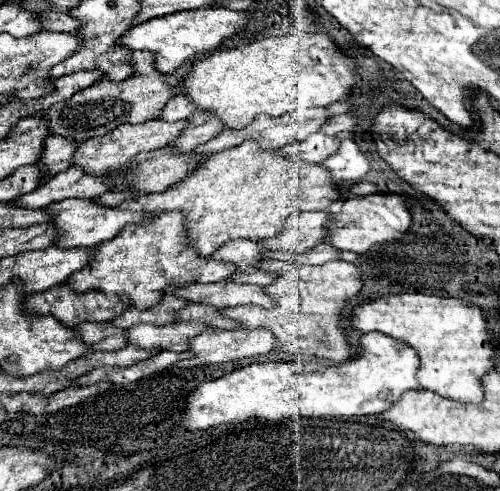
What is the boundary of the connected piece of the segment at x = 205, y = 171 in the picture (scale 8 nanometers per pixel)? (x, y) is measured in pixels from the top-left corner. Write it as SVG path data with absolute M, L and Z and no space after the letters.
M248 140L246 144L234 146L226 152L216 152L206 158L206 164L198 170L198 174L188 176L182 180L182 184L176 184L174 188L168 188L160 194L148 194L138 200L126 200L118 208L128 210L150 210L150 212L170 212L180 210L186 214L186 228L194 240L196 250L202 256L212 256L218 248L222 248L228 240L236 238L250 238L250 240L264 240L274 238L282 228L290 214L300 210L328 210L332 202L340 200L338 182L330 176L330 170L320 164L308 164L308 162L296 162L286 160L284 156L276 154L276 150L262 148L256 140Z

